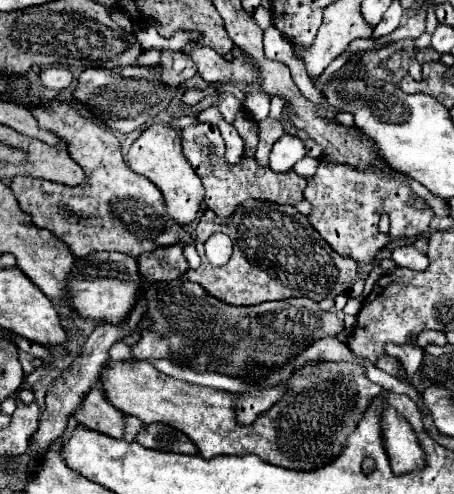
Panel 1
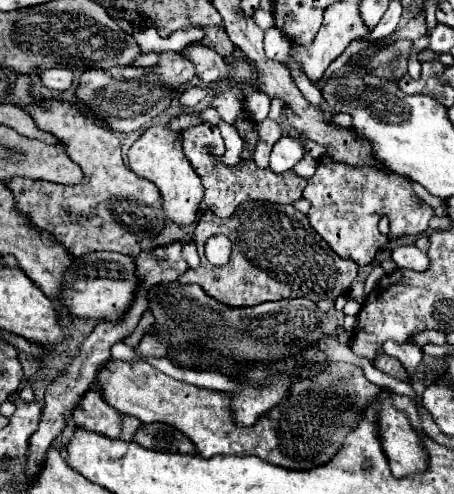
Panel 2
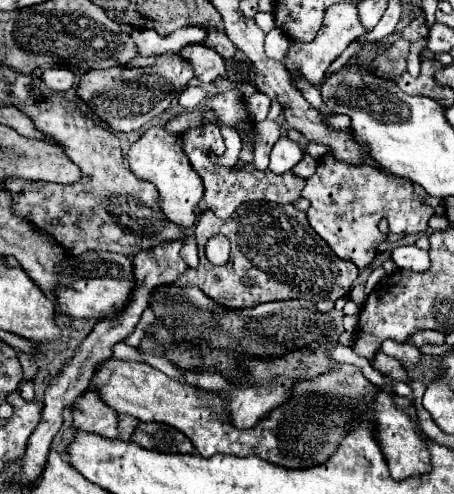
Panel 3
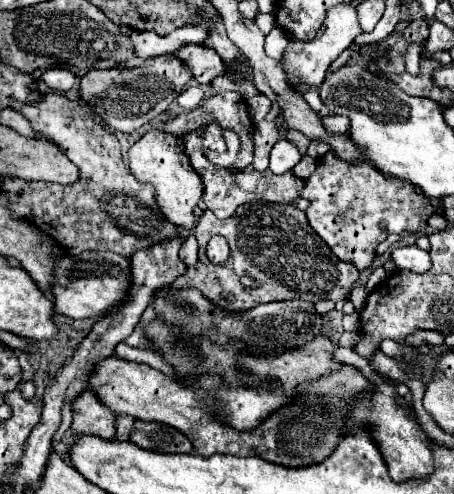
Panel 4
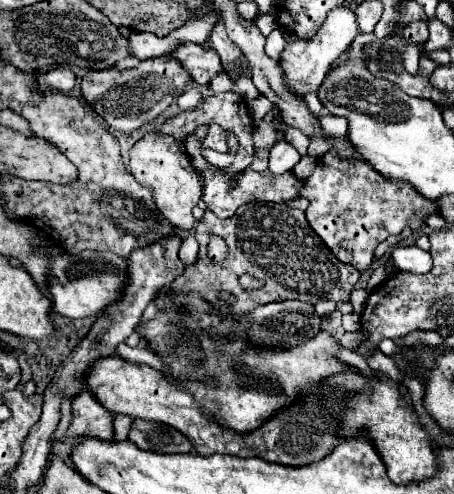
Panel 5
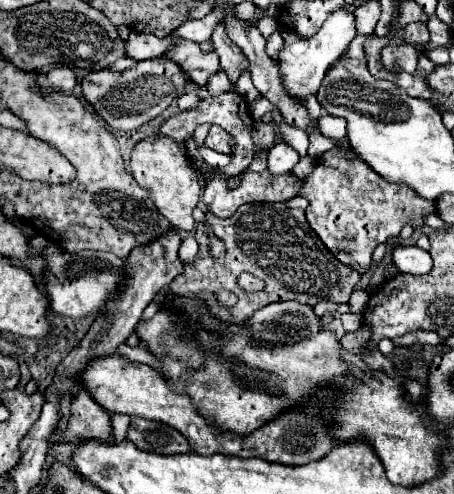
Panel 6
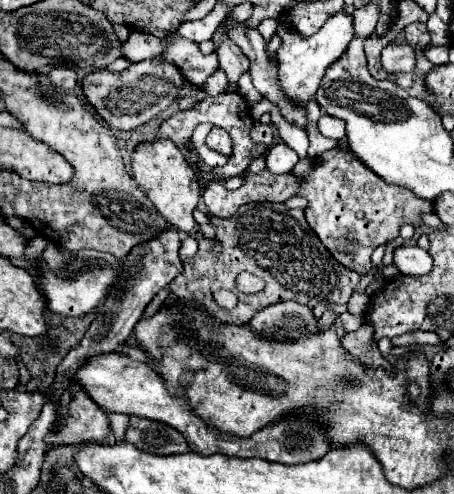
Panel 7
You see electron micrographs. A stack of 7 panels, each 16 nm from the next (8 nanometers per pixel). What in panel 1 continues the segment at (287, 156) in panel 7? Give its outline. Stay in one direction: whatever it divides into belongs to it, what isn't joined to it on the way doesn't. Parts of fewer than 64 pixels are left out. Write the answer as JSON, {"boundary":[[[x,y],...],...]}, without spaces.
{"boundary":[[[284,134],[270,152],[270,168],[274,172],[288,172],[306,154],[306,146],[300,138]]]}

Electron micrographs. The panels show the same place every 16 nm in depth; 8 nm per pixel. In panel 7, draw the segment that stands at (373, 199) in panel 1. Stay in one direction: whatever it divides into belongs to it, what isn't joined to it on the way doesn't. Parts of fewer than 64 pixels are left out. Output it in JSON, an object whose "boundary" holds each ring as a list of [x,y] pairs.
{"boundary":[[[334,148],[314,162],[312,172],[300,182],[298,196],[308,200],[306,222],[316,232],[326,250],[348,270],[364,276],[372,270],[370,254],[390,240],[398,238],[402,224],[422,224],[420,214],[432,212],[432,202],[412,196],[406,188],[396,188],[384,184],[380,176],[368,172],[360,160],[356,160],[348,150]]]}

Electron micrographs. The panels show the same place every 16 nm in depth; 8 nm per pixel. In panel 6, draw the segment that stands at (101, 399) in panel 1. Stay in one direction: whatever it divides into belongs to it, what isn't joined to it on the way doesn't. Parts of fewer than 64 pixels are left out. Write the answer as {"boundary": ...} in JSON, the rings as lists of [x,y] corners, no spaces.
{"boundary":[[[78,390],[70,404],[70,420],[66,430],[60,436],[52,434],[48,442],[50,444],[56,442],[78,444],[80,440],[104,442],[110,434],[112,434],[112,426],[110,426],[108,412],[100,404],[96,404],[86,390]]]}

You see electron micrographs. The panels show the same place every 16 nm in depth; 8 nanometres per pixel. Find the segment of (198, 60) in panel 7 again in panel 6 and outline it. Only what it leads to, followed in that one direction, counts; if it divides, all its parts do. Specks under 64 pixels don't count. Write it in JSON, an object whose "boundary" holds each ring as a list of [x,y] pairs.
{"boundary":[[[178,38],[164,52],[164,58],[176,60],[176,64],[180,64],[180,68],[186,72],[188,80],[198,84],[198,86],[204,86],[206,80],[220,70],[216,52],[202,54],[202,50],[200,50],[200,46],[196,42],[182,40],[182,38]]]}

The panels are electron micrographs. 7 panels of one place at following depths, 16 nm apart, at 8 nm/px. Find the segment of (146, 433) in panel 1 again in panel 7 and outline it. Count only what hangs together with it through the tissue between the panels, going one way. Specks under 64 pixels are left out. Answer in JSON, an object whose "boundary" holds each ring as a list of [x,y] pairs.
{"boundary":[[[130,416],[124,440],[134,444],[142,452],[158,454],[158,456],[184,454],[190,450],[186,438],[178,430],[170,428],[168,424],[138,416]]]}

